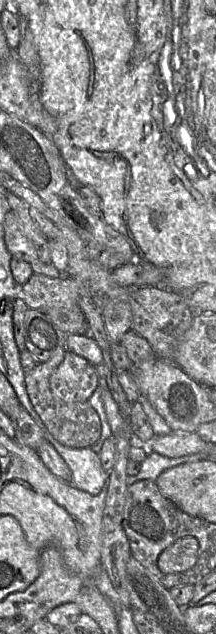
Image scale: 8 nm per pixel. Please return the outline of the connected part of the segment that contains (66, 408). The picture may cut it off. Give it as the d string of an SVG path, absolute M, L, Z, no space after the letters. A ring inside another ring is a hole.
M67 349L57 351L48 361L40 362L25 372L25 386L30 402L50 434L62 445L71 448L88 448L97 443L101 424L96 411L86 402L67 403L52 394L50 377L61 364Z

